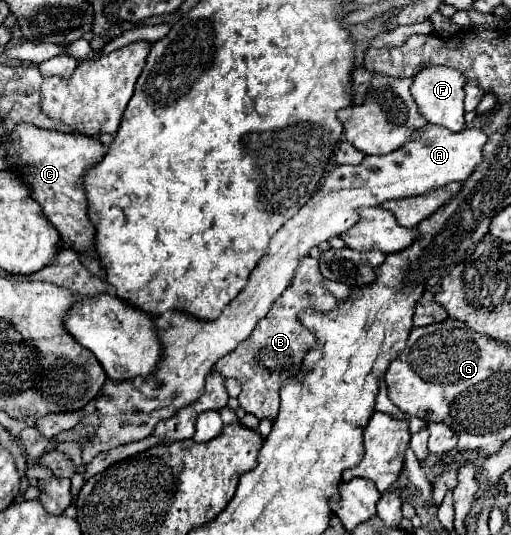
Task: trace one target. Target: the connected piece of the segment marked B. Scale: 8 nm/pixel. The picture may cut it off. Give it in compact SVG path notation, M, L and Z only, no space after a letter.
M311 256L301 258L289 290L285 290L285 294L281 294L281 298L273 302L269 314L259 322L259 326L251 332L251 336L215 364L215 370L221 372L221 376L239 380L241 394L237 400L245 412L251 412L257 418L269 418L269 420L277 418L279 388L287 378L291 378L301 370L303 356L307 354L307 350L315 346L315 336L299 324L297 314L307 308L331 310L335 306L337 306L337 298L323 288L319 260Z

